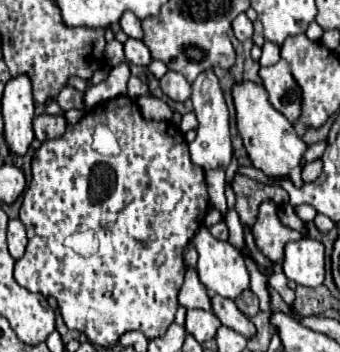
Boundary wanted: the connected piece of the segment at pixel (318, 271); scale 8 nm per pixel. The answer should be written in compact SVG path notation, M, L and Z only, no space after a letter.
M314 239L290 241L284 247L284 275L304 287L318 287L324 281L324 245Z

